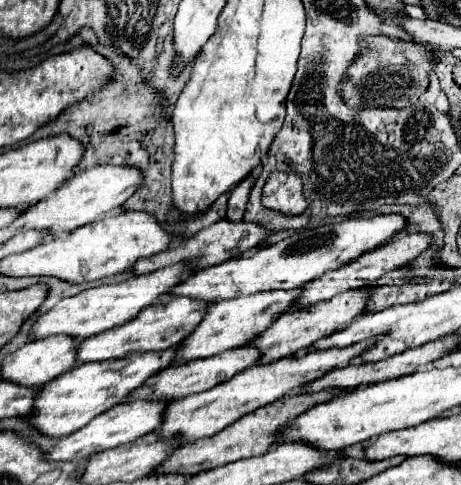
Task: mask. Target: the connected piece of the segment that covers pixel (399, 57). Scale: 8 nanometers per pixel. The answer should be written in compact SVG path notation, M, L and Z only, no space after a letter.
M374 36L364 44L352 70L348 70L344 84L340 84L340 94L352 108L366 108L368 104L406 108L426 92L430 72L432 62L428 48L414 42L396 42L388 36Z

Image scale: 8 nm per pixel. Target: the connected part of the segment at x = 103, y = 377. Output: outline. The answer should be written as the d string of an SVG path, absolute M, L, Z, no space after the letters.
M176 346L166 352L134 352L124 360L104 360L104 362L88 362L72 368L64 376L48 382L44 392L36 398L36 408L32 410L34 426L48 436L68 436L78 428L90 424L96 416L124 402L130 392L140 388L150 376L156 376L160 370L168 368L176 360Z

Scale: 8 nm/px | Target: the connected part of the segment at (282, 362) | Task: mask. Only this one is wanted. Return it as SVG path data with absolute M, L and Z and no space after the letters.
M386 334L372 336L368 340L362 340L358 344L346 346L346 348L328 348L328 350L312 350L304 356L286 356L270 364L256 364L252 368L246 368L244 372L238 372L232 380L220 384L218 388L210 388L200 394L192 394L186 398L180 398L176 402L170 402L166 408L166 420L164 426L160 426L160 432L164 438L180 434L186 442L194 442L204 436L214 436L216 432L224 430L232 420L238 420L240 416L254 412L256 408L262 408L264 404L276 402L282 396L290 396L292 392L302 390L312 380L322 378L324 374L348 366L352 360L356 360L362 352L366 352L370 346L374 346L378 340L382 340Z

